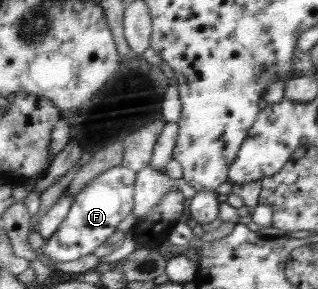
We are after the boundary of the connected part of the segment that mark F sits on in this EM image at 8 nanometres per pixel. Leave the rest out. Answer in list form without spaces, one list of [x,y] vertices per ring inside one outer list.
[[[124,165],[100,175],[95,181],[88,183],[86,189],[77,195],[76,203],[66,221],[62,223],[60,231],[50,238],[42,239],[40,233],[32,232],[28,241],[30,246],[35,251],[41,249],[46,258],[56,262],[76,261],[96,253],[96,249],[102,247],[116,233],[118,225],[135,211],[138,176],[138,172]]]

